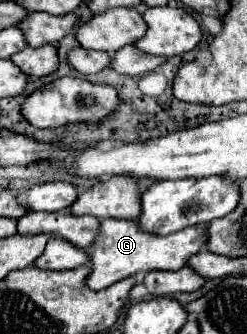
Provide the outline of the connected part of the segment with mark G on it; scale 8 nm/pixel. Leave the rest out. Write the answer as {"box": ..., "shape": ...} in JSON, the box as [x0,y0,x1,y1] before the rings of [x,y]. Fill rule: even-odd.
{"box":[87,218,207,290],"shape":[[[105,218],[101,220],[99,240],[95,240],[91,248],[87,248],[87,252],[91,254],[91,268],[93,268],[91,276],[87,278],[87,286],[91,290],[103,290],[137,272],[183,268],[187,260],[197,252],[201,252],[205,246],[207,246],[207,230],[201,226],[189,226],[169,236],[159,236],[141,230],[137,220]]]}

